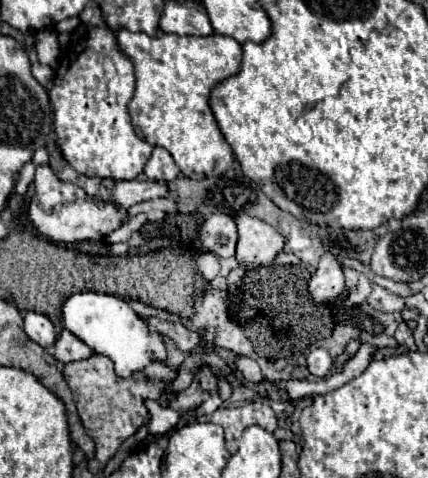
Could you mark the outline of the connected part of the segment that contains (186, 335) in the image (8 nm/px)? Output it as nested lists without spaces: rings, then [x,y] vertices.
[[[148,318],[146,322],[148,322],[150,330],[170,336],[178,344],[178,348],[184,350],[184,352],[192,352],[192,350],[196,350],[200,346],[200,336],[194,330],[190,330],[190,328],[182,326],[182,324],[164,322],[160,318]]]

